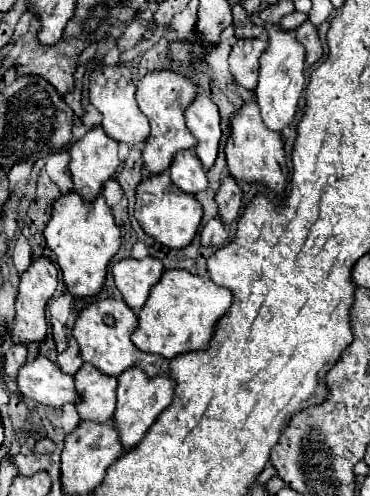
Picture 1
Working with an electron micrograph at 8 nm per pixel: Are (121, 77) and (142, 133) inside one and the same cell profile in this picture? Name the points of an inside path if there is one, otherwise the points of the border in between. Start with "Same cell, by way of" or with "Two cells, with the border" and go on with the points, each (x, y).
Same cell, by way of (126, 105)

